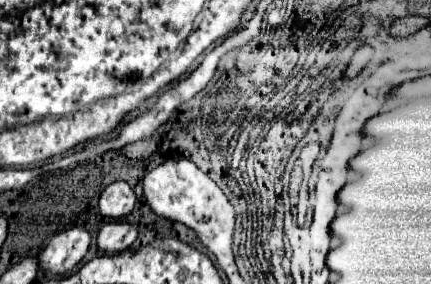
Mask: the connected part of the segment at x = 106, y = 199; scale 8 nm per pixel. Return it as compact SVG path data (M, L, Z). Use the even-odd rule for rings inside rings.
M113 182L109 184L99 198L99 210L103 216L109 218L123 218L135 206L135 192L127 182Z

